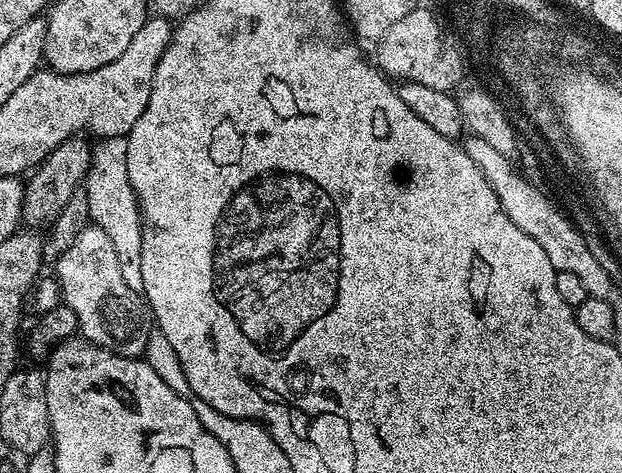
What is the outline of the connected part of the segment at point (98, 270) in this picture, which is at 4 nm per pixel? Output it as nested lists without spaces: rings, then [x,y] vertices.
[[[87,226],[77,241],[55,262],[55,268],[63,303],[75,312],[78,319],[80,339],[90,340],[101,348],[101,342],[96,341],[105,340],[105,328],[109,328],[109,322],[117,322],[117,310],[113,310],[117,288],[127,287],[127,278],[123,278],[123,270],[119,270],[119,258],[115,254],[115,246],[111,246],[111,238],[103,228]]]

